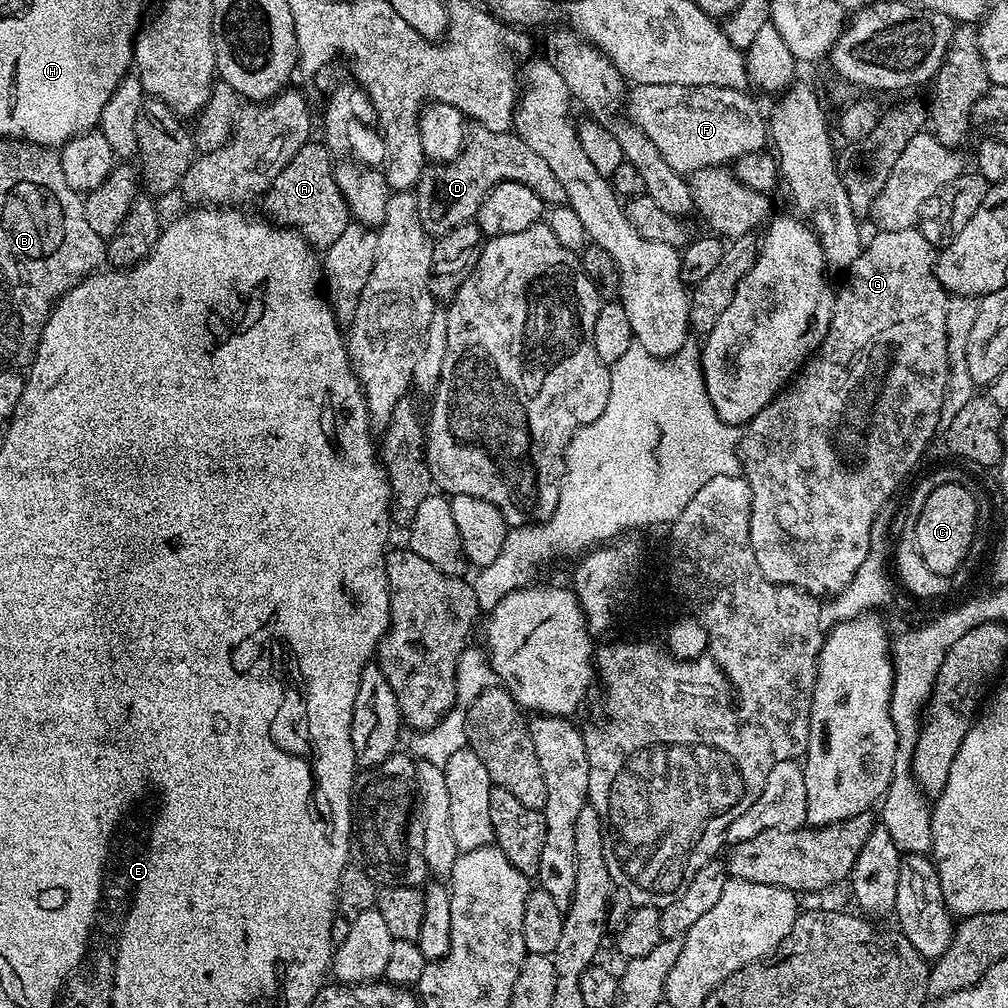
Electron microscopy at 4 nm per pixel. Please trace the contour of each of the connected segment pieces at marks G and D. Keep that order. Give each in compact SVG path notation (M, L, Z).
M919 227L907 228L906 230L890 230L889 232L877 231L875 235L876 237L872 241L870 239L867 241L866 247L863 249L860 257L849 266L846 275L843 277L843 280L845 279L844 285L838 288L838 291L835 293L830 330L826 334L824 341L820 343L820 347L816 349L808 363L800 369L798 375L785 387L784 391L779 396L773 398L753 420L748 421L738 440L742 472L752 491L752 513L750 514L750 534L748 535L748 540L752 543L752 553L756 556L756 565L760 568L760 573L771 584L789 584L791 588L800 588L803 592L809 592L809 594L817 598L835 597L837 594L843 593L845 591L843 588L846 587L847 589L859 577L862 562L865 561L868 552L871 550L872 530L878 524L876 515L883 510L884 503L895 494L896 487L915 470L916 463L923 458L924 451L928 448L928 443L935 438L936 428L939 429L941 427L940 411L942 410L942 402L946 394L946 386L948 385L948 345L950 343L950 335L948 336L948 300L950 301L950 296L940 284L937 249L933 248L930 242L926 242L926 238L921 234Z
M473 125L467 133L463 152L452 161L429 165L414 189L416 209L429 237L439 238L460 225L471 223L486 194L503 181L516 181L534 190L545 205L565 205L566 190L545 161L513 131L496 132Z

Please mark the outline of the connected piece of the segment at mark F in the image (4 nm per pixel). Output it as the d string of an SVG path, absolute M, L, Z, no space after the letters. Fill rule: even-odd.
M637 84L627 93L626 115L658 146L662 158L666 158L674 170L691 174L703 168L731 165L741 156L765 147L769 129L748 94L726 86Z

